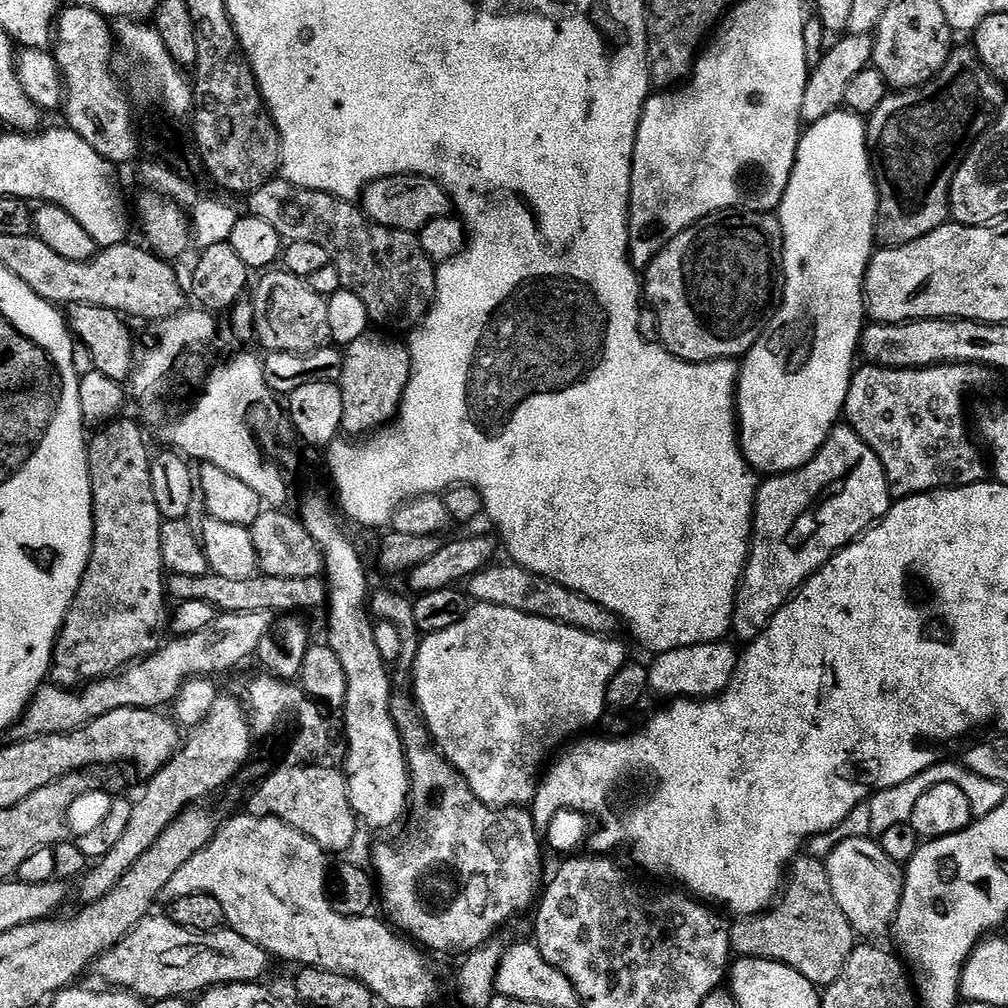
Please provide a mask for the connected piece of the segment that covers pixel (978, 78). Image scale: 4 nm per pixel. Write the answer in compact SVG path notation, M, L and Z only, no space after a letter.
M953 47L939 76L921 84L918 88L889 94L874 110L867 121L868 150L875 171L877 194L877 216L875 239L886 248L901 248L934 229L940 228L950 216L948 199L952 193L954 174L974 141L988 129L1000 109L1005 107L1004 92L995 76L984 67L975 47Z

